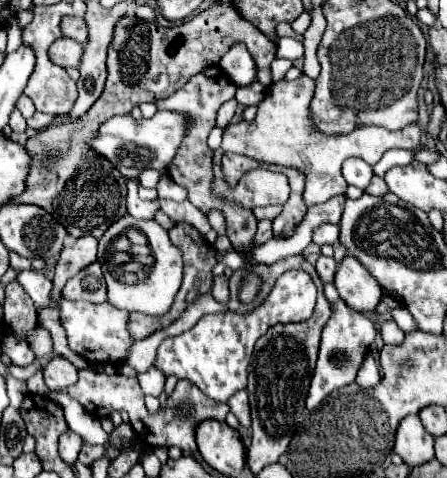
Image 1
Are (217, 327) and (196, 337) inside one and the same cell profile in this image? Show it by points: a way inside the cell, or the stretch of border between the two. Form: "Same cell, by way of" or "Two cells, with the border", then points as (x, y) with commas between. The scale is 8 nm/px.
Same cell, by way of (207, 327)

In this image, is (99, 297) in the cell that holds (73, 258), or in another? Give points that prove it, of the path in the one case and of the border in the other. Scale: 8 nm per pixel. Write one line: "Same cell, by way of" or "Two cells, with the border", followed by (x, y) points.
Two cells, with the border (61, 298), (65, 284), (79, 270), (97, 261)

